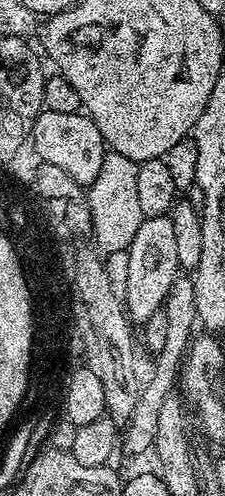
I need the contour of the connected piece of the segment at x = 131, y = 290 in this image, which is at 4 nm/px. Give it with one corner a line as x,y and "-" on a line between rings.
169,215
143,219
139,231
133,237
128,258
127,302
125,310
133,323
144,324
154,313
161,311
169,288
175,282
176,278
179,277
180,269
181,266
177,259
176,235
173,233

